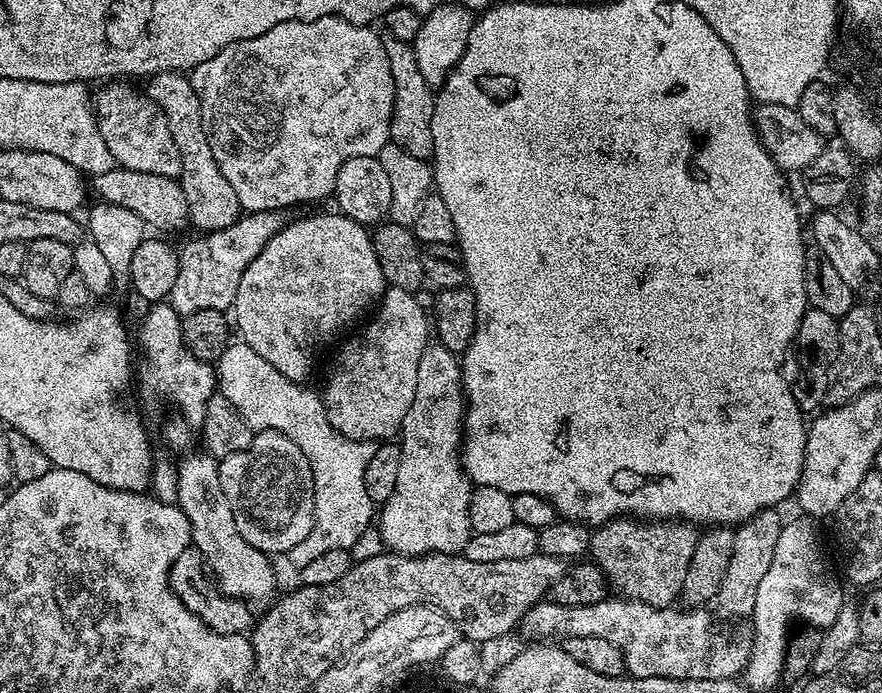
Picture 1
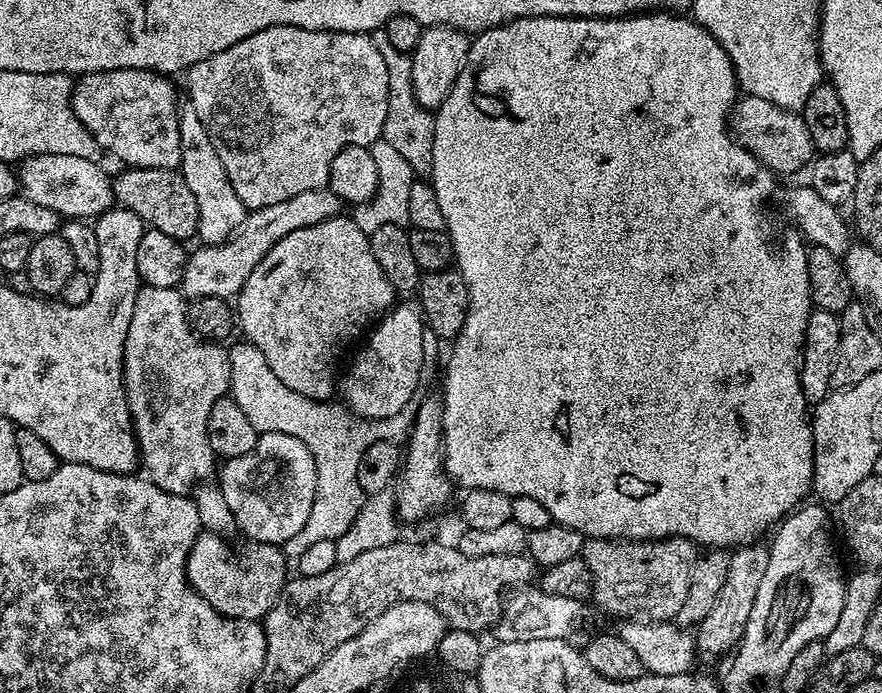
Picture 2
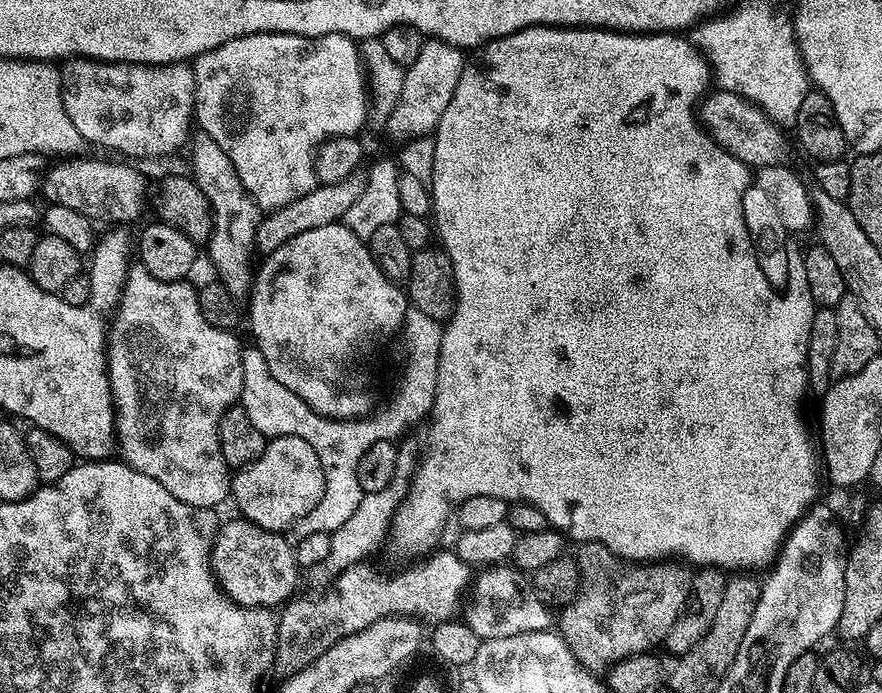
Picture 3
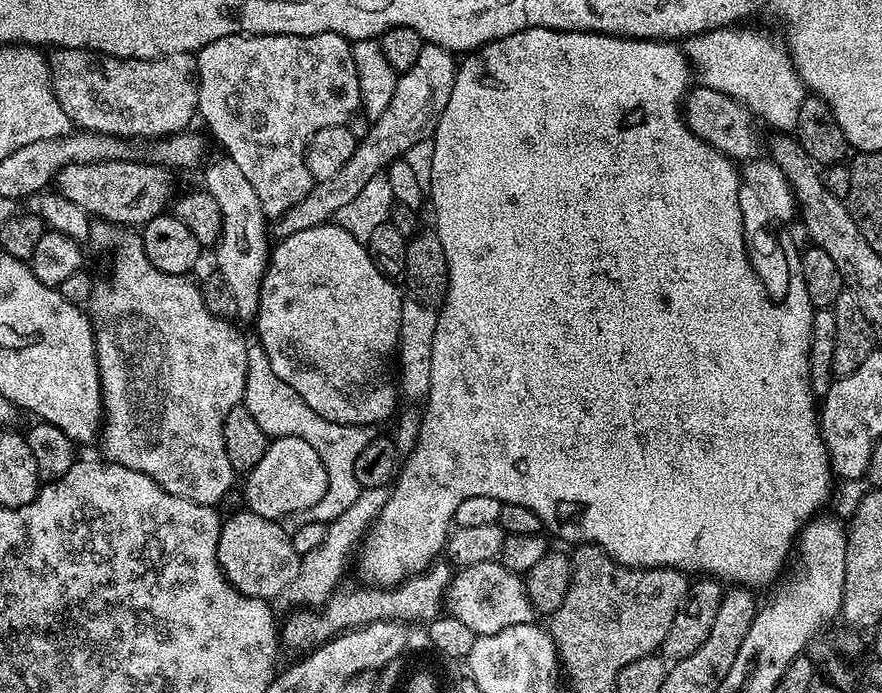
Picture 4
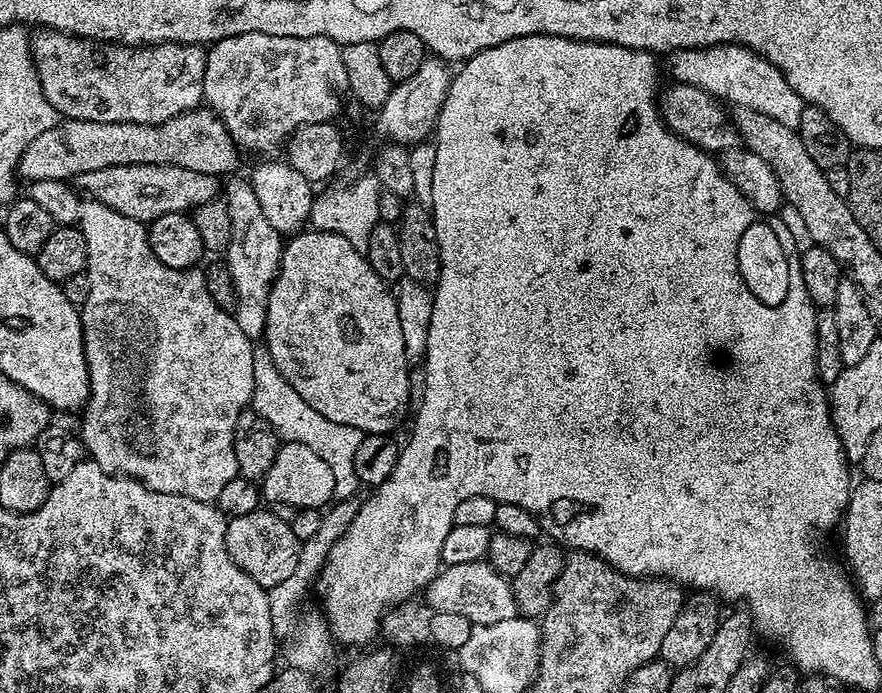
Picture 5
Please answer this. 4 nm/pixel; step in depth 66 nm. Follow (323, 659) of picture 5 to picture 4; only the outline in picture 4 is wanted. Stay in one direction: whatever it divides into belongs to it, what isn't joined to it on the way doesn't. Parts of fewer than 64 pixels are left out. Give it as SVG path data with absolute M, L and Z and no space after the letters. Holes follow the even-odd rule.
M384 487L363 488L359 492L357 501L353 503L338 518L334 519L326 527L322 544L310 553L301 557L298 574L294 580L286 586L286 590L277 596L274 604L282 612L301 607L303 604L321 604L329 599L335 588L341 583L341 576L346 566L346 560L353 555L355 548L363 541L386 502L389 500L390 490Z

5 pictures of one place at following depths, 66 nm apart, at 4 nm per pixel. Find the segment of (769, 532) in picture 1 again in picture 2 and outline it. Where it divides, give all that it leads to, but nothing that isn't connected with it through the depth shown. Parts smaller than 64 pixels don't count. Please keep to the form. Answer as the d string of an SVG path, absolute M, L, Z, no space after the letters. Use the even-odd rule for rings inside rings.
M753 542L731 553L730 570L726 573L726 582L722 586L722 591L718 593L710 614L702 618L702 622L694 632L696 651L701 657L724 655L727 657L740 643L742 634L746 630L746 622L750 622L750 610L754 610L754 598L758 598L758 585L766 575L768 550L767 543Z

